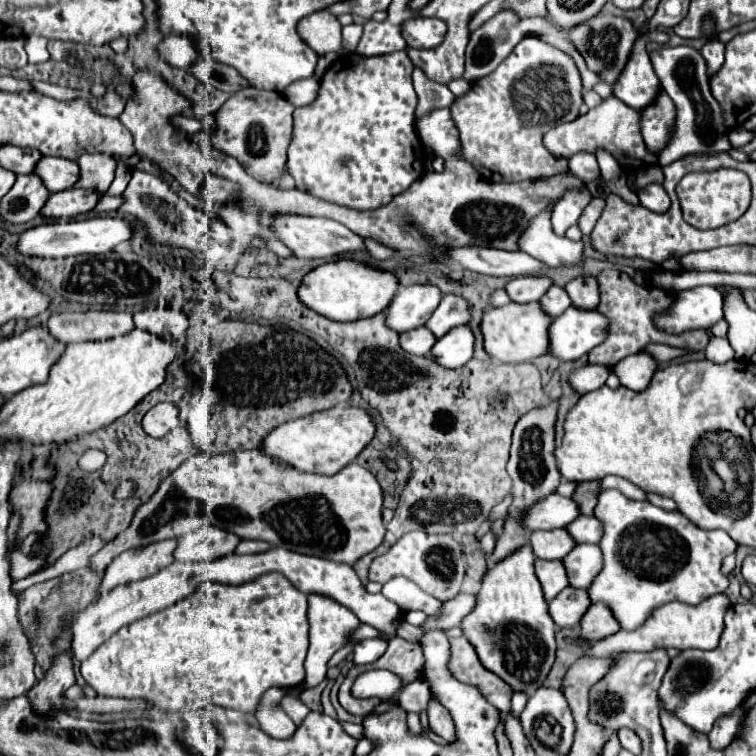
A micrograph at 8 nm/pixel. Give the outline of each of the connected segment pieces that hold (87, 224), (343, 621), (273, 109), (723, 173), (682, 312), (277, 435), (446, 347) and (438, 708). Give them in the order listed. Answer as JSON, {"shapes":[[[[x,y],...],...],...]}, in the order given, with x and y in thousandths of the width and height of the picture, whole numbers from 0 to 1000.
{"shapes":[[[[122,287],[106,292],[74,292],[42,300],[26,311],[21,329],[45,340],[93,340],[93,337],[130,337],[148,332],[156,321],[172,319],[177,308],[175,295],[161,287]]],[[[410,787],[407,790],[407,798],[410,798],[410,806],[407,806],[410,858],[407,858],[407,869],[402,874],[402,882],[405,882],[402,909],[418,909],[431,896],[431,880],[434,880],[437,869],[460,851],[463,837],[468,832],[474,832],[476,821],[468,819],[468,811],[463,811],[463,806],[452,806],[452,800],[447,800],[444,795],[437,795],[434,790]]],[[[339,115],[310,123],[286,149],[288,171],[275,179],[286,197],[312,208],[331,231],[344,239],[362,239],[378,226],[378,200],[386,187],[389,139],[368,120],[347,120]]],[[[950,224],[942,229],[913,229],[897,247],[905,290],[921,303],[944,303],[976,290],[992,271],[992,239],[981,226]]],[[[918,380],[892,390],[892,403],[884,414],[868,419],[868,430],[884,440],[905,440],[913,435],[939,435],[947,425],[958,419],[955,414],[955,388],[947,380]]],[[[444,536],[439,541],[421,544],[370,562],[352,578],[347,597],[352,602],[373,607],[381,615],[389,615],[392,620],[442,628],[447,626],[447,620],[455,620],[476,602],[476,597],[492,583],[495,573],[497,560],[487,544],[476,538]]],[[[614,427],[614,430],[595,435],[595,440],[590,440],[587,446],[582,446],[579,454],[574,456],[571,467],[574,467],[577,478],[585,480],[587,485],[606,488],[624,475],[627,454],[630,454],[630,446],[627,446],[622,430]]],[[[571,922],[569,925],[569,935],[566,935],[566,954],[569,954],[569,964],[582,972],[587,980],[598,983],[603,978],[601,970],[601,956],[595,951],[595,943],[590,943],[590,938],[585,938],[585,933],[579,933],[579,927]]]]}

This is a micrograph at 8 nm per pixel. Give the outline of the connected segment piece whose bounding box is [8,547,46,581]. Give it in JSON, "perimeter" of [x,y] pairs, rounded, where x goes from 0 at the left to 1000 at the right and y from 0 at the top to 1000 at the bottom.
{"perimeter":[[[19,724],[19,729],[11,734],[11,742],[13,742],[13,763],[21,769],[29,763],[37,763],[40,755],[53,755],[61,745],[61,737],[60,733],[48,737],[29,734],[29,731],[21,731],[21,724]]]}

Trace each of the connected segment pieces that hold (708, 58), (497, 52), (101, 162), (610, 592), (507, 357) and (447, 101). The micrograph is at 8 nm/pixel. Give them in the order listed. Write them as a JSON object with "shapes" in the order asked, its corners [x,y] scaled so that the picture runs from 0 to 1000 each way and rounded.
{"shapes":[[[[939,52],[931,62],[929,62],[929,75],[934,81],[934,89],[938,102],[943,101],[958,83],[958,60],[950,52]]],[[[664,15],[659,17],[656,22],[651,22],[648,28],[643,28],[635,38],[630,38],[624,46],[622,46],[622,57],[616,62],[616,91],[614,91],[614,104],[616,107],[632,107],[638,102],[643,102],[646,97],[651,97],[669,75],[672,70],[693,52],[693,49],[712,49],[717,52],[720,57],[746,67],[749,73],[754,73],[767,94],[767,102],[770,102],[770,112],[772,118],[783,118],[794,104],[788,97],[780,97],[780,91],[775,91],[775,83],[770,81],[770,73],[762,70],[762,65],[754,60],[754,54],[749,54],[749,49],[743,49],[743,38],[730,33],[728,28],[717,25],[717,22],[704,22],[704,25],[688,25],[683,22],[677,15]]],[[[114,202],[103,210],[106,218],[106,239],[101,247],[124,250],[130,255],[140,255],[151,231],[151,210],[138,202]]],[[[815,647],[794,652],[786,681],[799,689],[799,710],[794,716],[799,753],[778,784],[783,798],[802,795],[812,806],[823,832],[839,835],[868,803],[884,795],[923,800],[960,782],[963,763],[955,758],[955,742],[976,724],[960,702],[931,702],[897,676],[889,679],[857,663],[828,660]]],[[[675,401],[659,409],[646,409],[638,422],[638,443],[643,467],[664,480],[693,480],[704,478],[728,464],[728,435],[730,419],[717,411],[714,401]]],[[[553,89],[545,97],[548,118],[553,126],[553,142],[550,142],[550,155],[558,155],[563,144],[582,144],[582,142],[595,142],[601,136],[601,126],[590,112],[582,112],[577,107],[569,107]]]]}

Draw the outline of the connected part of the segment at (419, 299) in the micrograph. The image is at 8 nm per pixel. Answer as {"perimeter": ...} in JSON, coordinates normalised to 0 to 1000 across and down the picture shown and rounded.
{"perimeter":[[[577,377],[529,380],[511,409],[511,427],[516,427],[516,433],[521,433],[526,440],[545,438],[569,422],[582,398],[585,385]]]}

